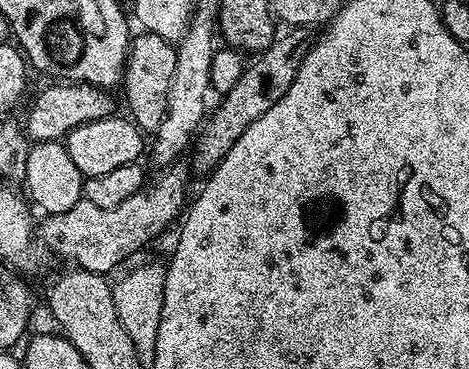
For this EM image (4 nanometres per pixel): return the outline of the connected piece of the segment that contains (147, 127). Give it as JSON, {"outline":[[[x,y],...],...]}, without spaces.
{"outline":[[[139,33],[132,38],[127,48],[127,61],[123,65],[121,92],[127,98],[130,118],[144,133],[153,133],[161,125],[167,112],[169,89],[173,85],[175,47],[161,37]]]}

